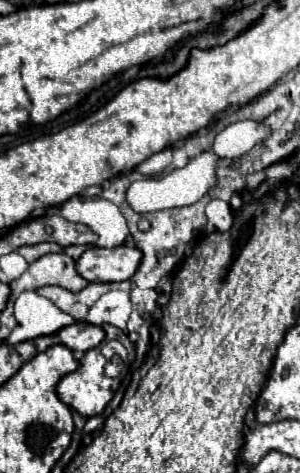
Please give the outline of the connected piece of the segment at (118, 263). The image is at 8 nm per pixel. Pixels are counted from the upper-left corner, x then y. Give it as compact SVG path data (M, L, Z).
M134 246L88 248L74 260L78 276L88 282L122 282L128 280L140 264L140 250Z

